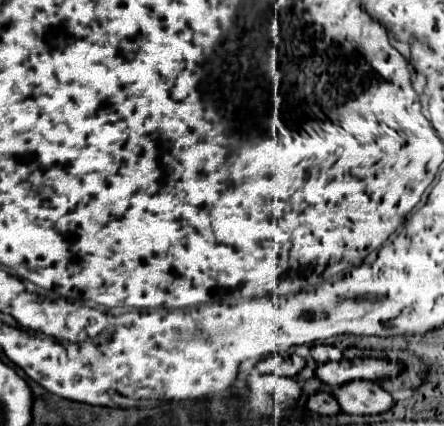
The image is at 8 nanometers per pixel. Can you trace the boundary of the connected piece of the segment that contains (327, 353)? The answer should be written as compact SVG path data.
M315 344L315 346L311 346L311 358L315 362L323 364L323 362L329 362L329 360L337 360L339 352L333 346L327 346L327 344Z

